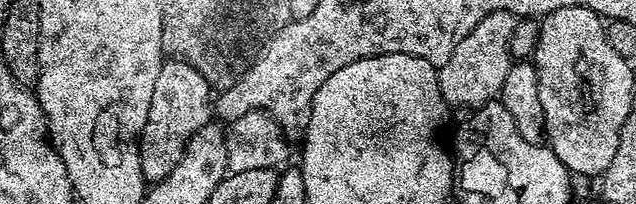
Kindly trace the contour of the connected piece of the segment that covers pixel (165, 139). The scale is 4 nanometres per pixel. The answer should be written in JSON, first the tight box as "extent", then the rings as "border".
{"extent":[139,58,213,184],"border":[[[168,58],[164,62],[157,82],[153,85],[153,101],[149,101],[149,117],[139,134],[141,173],[148,184],[160,183],[185,153],[187,143],[213,119],[213,88],[193,69],[193,65],[180,59]]]}

